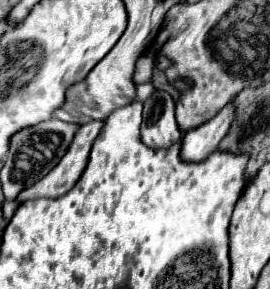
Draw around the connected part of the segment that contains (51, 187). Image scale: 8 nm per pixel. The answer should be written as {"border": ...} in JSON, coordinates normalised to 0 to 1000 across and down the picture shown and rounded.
{"border":[[[370,415],[296,436],[274,471],[274,491],[259,498],[252,526],[215,561],[215,574],[185,602],[170,602],[156,623],[141,623],[133,637],[81,657],[59,685],[59,699],[81,706],[89,692],[111,692],[111,685],[222,685],[222,678],[237,678],[296,623],[296,609],[326,567],[326,533],[333,533],[341,491],[356,484],[356,471],[370,464],[378,443],[385,443],[385,422],[370,422]]]}

